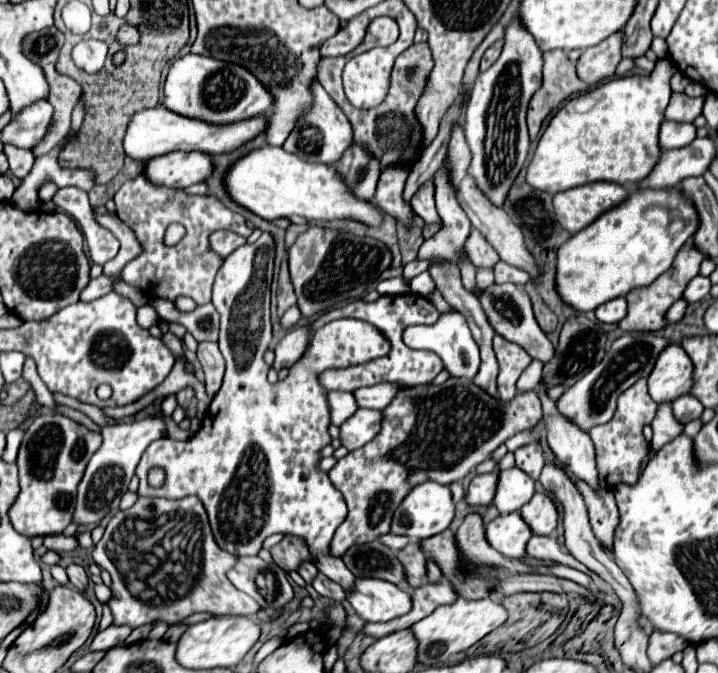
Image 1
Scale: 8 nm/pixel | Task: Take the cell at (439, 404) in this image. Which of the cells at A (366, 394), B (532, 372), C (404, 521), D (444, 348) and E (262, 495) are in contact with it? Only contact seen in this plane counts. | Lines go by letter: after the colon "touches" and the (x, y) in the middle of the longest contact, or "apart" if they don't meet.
A: touches (395, 396)
B: touches (527, 391)
C: touches (407, 494)
D: touches (462, 378)
E: touches (345, 517)

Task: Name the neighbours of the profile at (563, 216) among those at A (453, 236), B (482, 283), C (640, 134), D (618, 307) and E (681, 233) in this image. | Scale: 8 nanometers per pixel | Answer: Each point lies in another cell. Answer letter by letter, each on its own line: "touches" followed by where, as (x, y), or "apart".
A: apart
B: apart
C: touches (590, 182)
D: apart
E: touches (602, 214)

